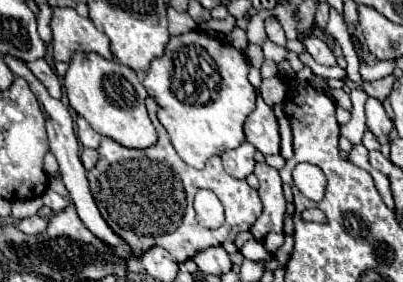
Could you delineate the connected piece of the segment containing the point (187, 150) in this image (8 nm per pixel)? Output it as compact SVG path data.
M191 30L187 34L173 36L165 48L163 58L151 62L143 86L147 94L157 102L157 118L165 126L173 148L185 164L193 168L203 168L207 158L223 154L225 150L237 148L241 142L245 142L243 122L247 114L255 110L255 90L247 80L247 72L247 58L239 50L235 50L229 42L219 40L201 30Z

